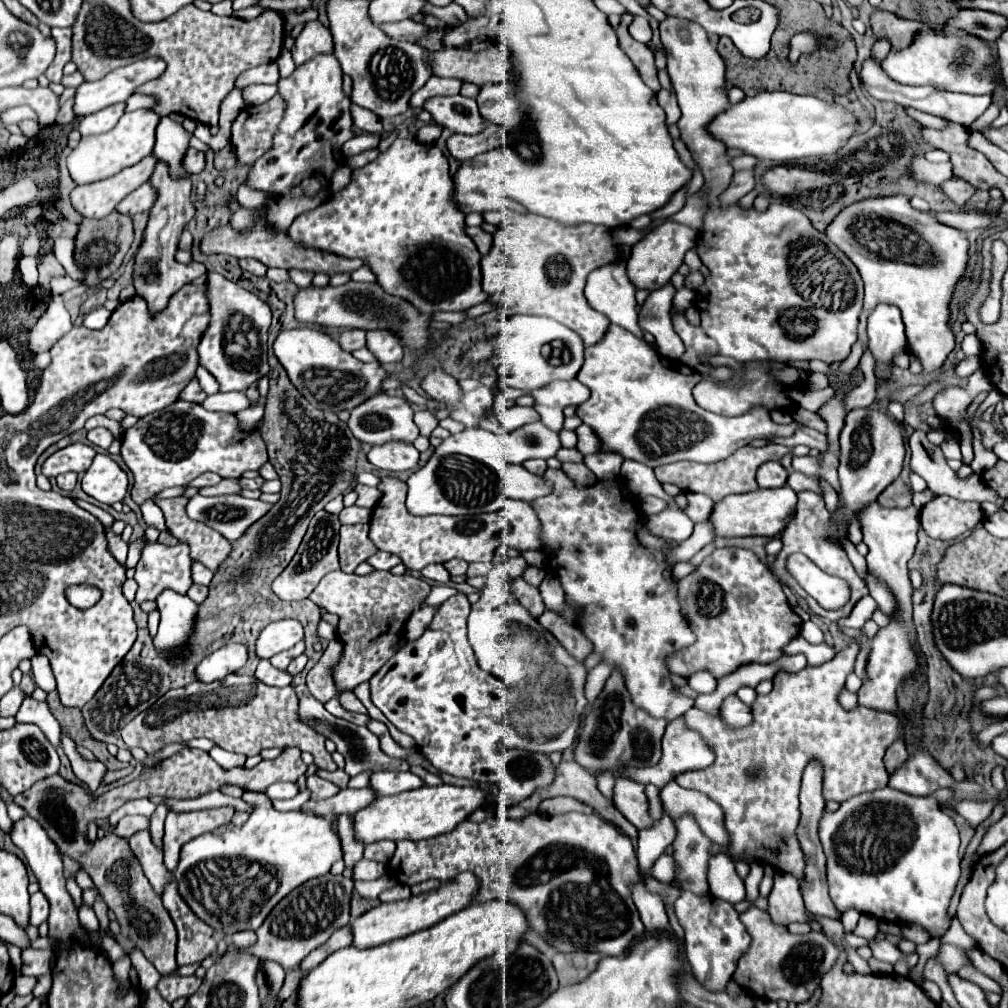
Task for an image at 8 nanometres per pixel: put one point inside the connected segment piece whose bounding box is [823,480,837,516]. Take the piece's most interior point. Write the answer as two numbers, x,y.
830,498

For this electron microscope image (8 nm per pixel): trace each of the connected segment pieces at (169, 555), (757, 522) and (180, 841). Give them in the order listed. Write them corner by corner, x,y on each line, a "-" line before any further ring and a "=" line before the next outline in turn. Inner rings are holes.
147,542
141,554
141,564
137,564
135,580
139,584
135,602
141,604
145,600
157,600
163,590
173,590
177,594
187,594
191,588
191,562
187,548
183,544
177,546
163,546
159,542
-
155,550
155,564
143,564
153,560
=
789,486
773,488
773,490
755,490
747,494
727,496
725,500
715,504
711,514
717,536
777,536
789,524
789,516
793,516
797,506
797,492
=
233,806
209,808
199,812
169,812
165,820
165,840
163,840
163,862
169,872
175,872
179,864
181,846
189,840
211,832
227,822
231,822
235,814

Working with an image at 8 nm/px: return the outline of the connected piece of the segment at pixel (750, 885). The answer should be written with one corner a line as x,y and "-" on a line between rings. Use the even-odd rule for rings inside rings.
753,862
750,865
750,872
744,880
746,889
746,900
753,902
759,896
759,885
763,878
763,862

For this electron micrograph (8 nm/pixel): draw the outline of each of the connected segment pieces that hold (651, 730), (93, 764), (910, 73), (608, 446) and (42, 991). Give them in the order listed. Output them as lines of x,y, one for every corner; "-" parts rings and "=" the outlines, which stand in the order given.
619,672
609,676
599,698
587,708
587,716
579,730
579,742
575,748
575,762
597,774
599,770
611,770
617,774
617,766
655,766
661,760
661,738
667,722
653,718
645,710
631,702
625,688
625,680
=
67,736
67,742
63,742
63,750
65,750
67,758
71,760
73,774
75,774
81,782
85,782
91,792
95,792
95,790
99,788
99,784
101,784
101,778
103,778
105,772
107,772
107,766
105,766
103,762
99,762
99,760
87,760
87,758
83,758
83,756
77,752
75,742
73,742
69,736
=
921,28
913,42
903,50
891,50
887,58
881,62
883,70
899,84
911,86
935,86
949,92
963,92
963,94
991,94
997,90
999,82
983,76
981,72
995,64
997,58
991,54
991,48
985,40
971,36
961,30
949,28
=
617,324
609,326
605,338
599,344
595,344
593,348
585,348
585,364
579,370
577,378
591,390
591,398
577,408
577,416
595,430
595,434
601,440
601,450
617,452
625,460
635,460
647,464
649,468
679,460
693,460
703,464
719,462
731,456
735,450
747,446
755,438
769,440
775,436
793,436
799,428
799,422
791,422
787,426
775,424
769,418
769,410
765,406
753,406
749,412
735,418
717,416
713,412
699,408
691,396
693,386
701,380
697,370
691,370
681,362
657,354
647,342
643,342
641,338
=
43,975
37,978
37,984
34,987
33,995
34,997
46,996
52,986
52,976

